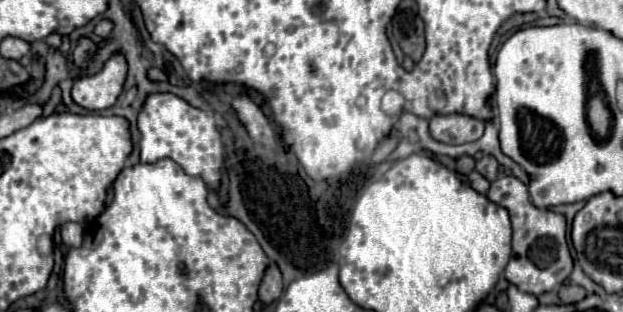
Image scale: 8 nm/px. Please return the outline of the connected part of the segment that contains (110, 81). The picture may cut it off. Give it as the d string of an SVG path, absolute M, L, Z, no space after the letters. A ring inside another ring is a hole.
M120 52L104 62L104 68L94 76L82 76L74 82L72 98L76 104L88 110L110 108L122 92L128 64Z

